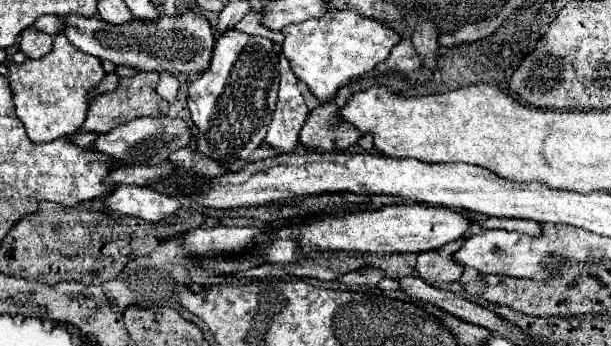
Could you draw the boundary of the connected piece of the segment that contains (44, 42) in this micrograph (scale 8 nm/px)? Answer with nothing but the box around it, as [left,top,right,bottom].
[20,27,52,59]

